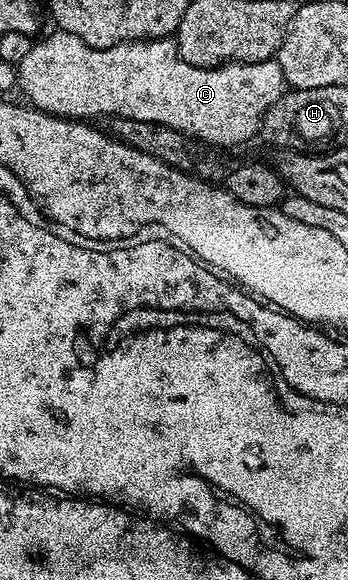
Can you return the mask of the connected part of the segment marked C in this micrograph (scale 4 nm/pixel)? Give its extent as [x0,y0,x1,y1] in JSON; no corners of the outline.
[16,30,287,146]

